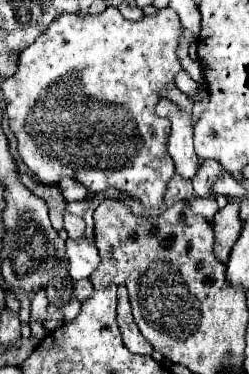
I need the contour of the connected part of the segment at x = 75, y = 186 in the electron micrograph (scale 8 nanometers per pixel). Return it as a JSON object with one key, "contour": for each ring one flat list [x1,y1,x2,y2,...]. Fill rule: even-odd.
{"contour":[[69,177,61,179,59,189,61,189,65,201,83,201,83,199,87,199,87,189,75,179,69,179]]}

